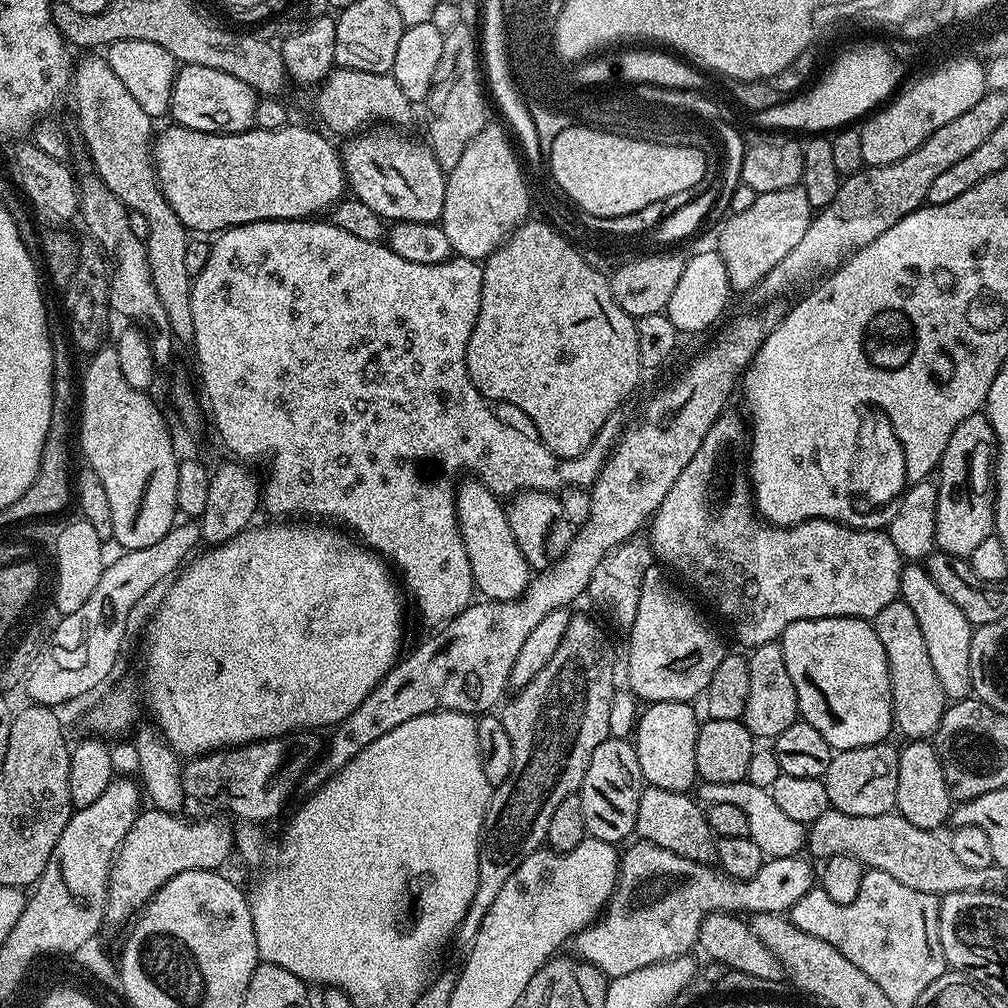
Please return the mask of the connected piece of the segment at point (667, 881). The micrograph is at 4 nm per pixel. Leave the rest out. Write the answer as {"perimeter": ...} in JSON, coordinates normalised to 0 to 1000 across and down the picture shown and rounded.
{"perimeter":[[[638,835],[624,836],[615,849],[615,866],[611,872],[611,881],[599,899],[599,904],[565,934],[570,951],[587,957],[594,964],[606,970],[625,966],[628,962],[637,962],[637,958],[652,956],[658,952],[668,952],[670,948],[686,945],[694,932],[696,915],[706,905],[723,907],[749,907],[751,905],[781,906],[811,876],[812,869],[794,849],[759,852],[756,863],[743,873],[733,873],[721,869],[713,860],[706,857],[693,857],[685,851],[677,851],[657,839]]]}

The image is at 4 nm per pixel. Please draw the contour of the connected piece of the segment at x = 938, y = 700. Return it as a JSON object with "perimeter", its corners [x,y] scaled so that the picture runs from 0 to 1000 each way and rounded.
{"perimeter":[[[891,593],[883,597],[883,601],[878,601],[864,616],[864,620],[871,629],[871,637],[875,637],[875,645],[879,645],[888,725],[893,725],[898,730],[896,733],[901,736],[924,735],[935,716],[938,691],[935,681],[931,681],[931,669],[927,669],[919,636],[915,634],[915,624],[911,622],[911,612],[907,605],[903,605],[903,601],[899,601],[897,595]]]}

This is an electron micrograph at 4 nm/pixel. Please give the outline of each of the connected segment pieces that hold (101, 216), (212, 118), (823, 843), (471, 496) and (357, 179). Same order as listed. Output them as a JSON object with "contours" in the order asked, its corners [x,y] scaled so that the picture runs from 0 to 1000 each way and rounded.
{"contours":[[[[91,173],[88,179],[80,178],[77,183],[79,191],[78,217],[83,217],[87,230],[99,241],[99,246],[111,257],[111,274],[107,281],[107,304],[112,311],[127,316],[128,322],[139,326],[151,352],[151,360],[156,366],[163,367],[171,361],[171,341],[173,334],[169,327],[169,317],[157,297],[157,288],[149,276],[149,260],[144,239],[137,237],[129,225],[128,207],[117,195],[100,181],[99,176]]],[[[185,63],[176,70],[171,83],[169,115],[178,126],[197,131],[244,131],[253,124],[255,98],[253,89],[229,73]]],[[[822,801],[815,812],[809,813],[800,825],[800,845],[803,850],[813,849],[842,849],[852,857],[856,857],[861,863],[875,863],[875,867],[883,867],[895,879],[903,879],[903,883],[915,883],[919,887],[930,891],[936,891],[947,885],[986,885],[995,882],[997,862],[985,859],[978,863],[965,863],[958,859],[942,843],[939,832],[932,824],[924,821],[912,821],[907,815],[899,815],[899,812],[886,804],[879,808],[863,808],[852,810],[851,808],[835,808],[830,802]]],[[[457,475],[452,485],[452,513],[458,530],[458,538],[462,542],[462,550],[466,554],[471,586],[481,595],[512,595],[524,583],[526,564],[522,554],[518,554],[518,546],[514,546],[514,538],[510,538],[510,526],[506,526],[504,509],[497,493],[490,491],[474,475]]],[[[377,125],[372,129],[362,130],[360,133],[353,133],[344,140],[345,143],[342,147],[339,147],[339,158],[341,160],[341,174],[343,176],[344,186],[347,188],[348,193],[352,197],[363,200],[363,204],[367,204],[367,208],[371,208],[371,212],[375,212],[382,220],[392,220],[395,218],[402,218],[403,220],[423,220],[424,222],[431,222],[436,219],[438,212],[438,200],[442,200],[442,173],[435,165],[435,161],[431,157],[428,147],[424,142],[417,141],[412,143],[405,135],[400,135],[400,130],[390,129],[385,125]]]]}

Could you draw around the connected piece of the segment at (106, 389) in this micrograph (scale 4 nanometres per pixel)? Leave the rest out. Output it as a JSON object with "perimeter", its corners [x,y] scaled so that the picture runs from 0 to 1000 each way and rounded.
{"perimeter":[[[100,343],[90,350],[87,362],[83,365],[83,382],[77,385],[77,405],[83,410],[79,413],[79,444],[83,447],[86,463],[97,470],[97,478],[105,485],[105,495],[109,497],[111,515],[111,536],[119,539],[123,546],[141,546],[153,542],[153,538],[165,534],[177,516],[177,462],[175,444],[167,430],[167,421],[159,410],[159,405],[147,394],[141,385],[129,383],[117,363],[114,344]]]}

